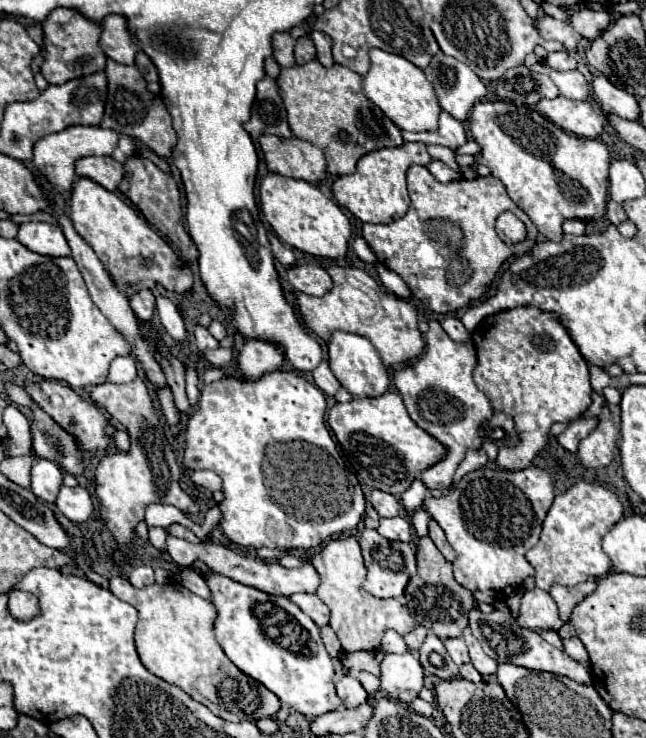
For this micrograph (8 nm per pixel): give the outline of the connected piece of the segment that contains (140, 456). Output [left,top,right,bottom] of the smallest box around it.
[90,378,200,546]

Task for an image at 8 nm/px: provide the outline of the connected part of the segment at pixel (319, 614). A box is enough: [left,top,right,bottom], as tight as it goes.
[290,594,328,626]

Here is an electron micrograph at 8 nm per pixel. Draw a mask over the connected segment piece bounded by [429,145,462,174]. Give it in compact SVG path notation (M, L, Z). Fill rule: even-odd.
M432 145L429 146L429 154L434 159L443 160L445 164L447 164L449 167L451 167L453 170L458 172L459 174L462 174L461 167L457 164L455 160L455 152L448 147L443 147L440 145ZM433 150L433 152L430 151Z

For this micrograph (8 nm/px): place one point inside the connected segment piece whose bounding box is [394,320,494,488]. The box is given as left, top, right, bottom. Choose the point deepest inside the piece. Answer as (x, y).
(438, 391)

